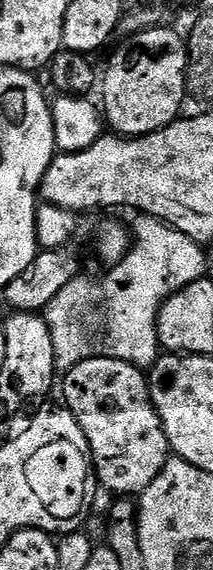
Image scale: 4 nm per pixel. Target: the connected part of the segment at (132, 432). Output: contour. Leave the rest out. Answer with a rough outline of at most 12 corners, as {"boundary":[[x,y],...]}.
{"boundary":[[93,354],[63,373],[95,479],[142,494],[170,459],[147,375]]}

